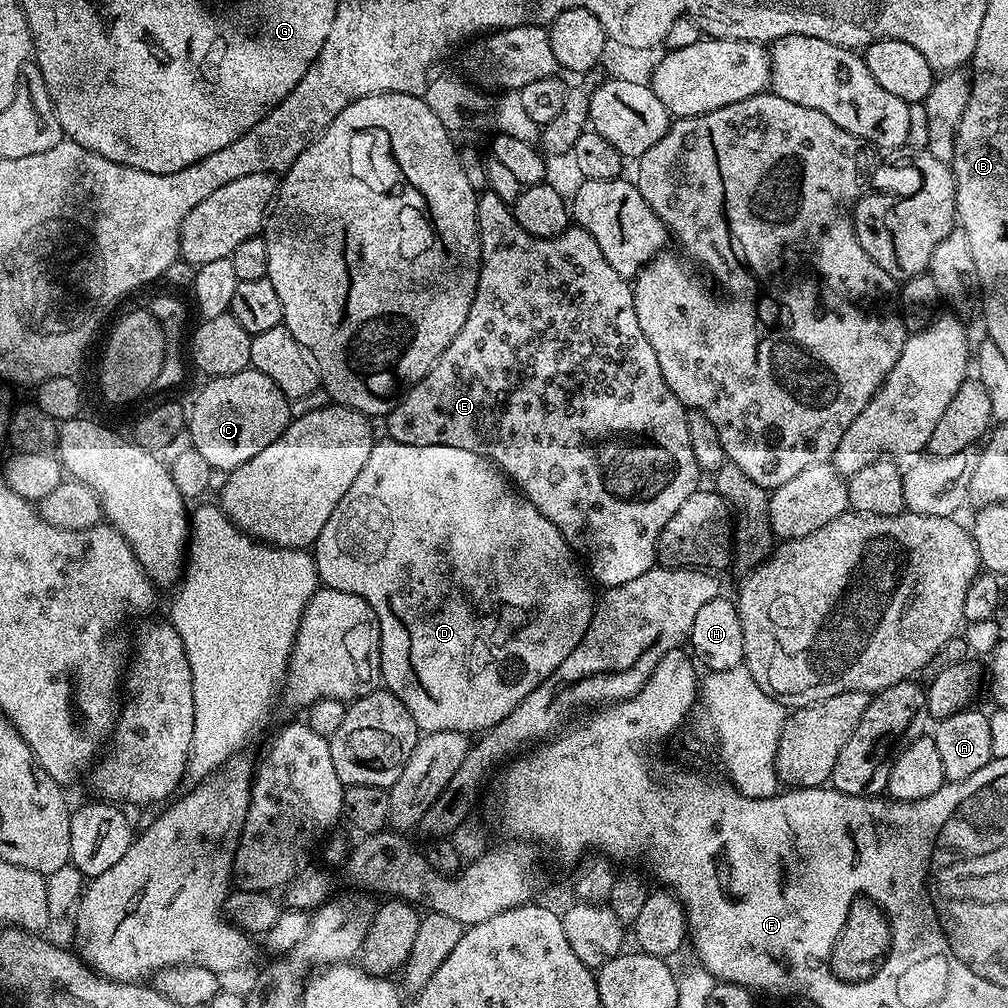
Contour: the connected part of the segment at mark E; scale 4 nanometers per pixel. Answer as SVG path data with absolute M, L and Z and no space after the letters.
M489 190L479 193L476 217L480 231L480 277L474 302L470 302L470 314L466 314L462 330L454 334L454 342L442 350L432 369L393 403L392 411L386 417L387 435L410 446L458 446L458 450L474 450L474 454L491 460L539 512L546 514L546 518L558 526L572 551L586 561L587 571L597 585L604 584L605 589L622 586L622 582L631 582L654 567L658 538L666 522L674 518L678 506L682 506L690 494L698 491L699 484L696 483L702 479L702 473L694 458L694 446L690 446L689 409L684 407L670 386L666 386L654 349L650 342L646 342L642 326L638 326L632 284L618 274L610 262L606 262L602 250L598 250L598 242L594 242L585 228L572 226L560 236L539 240L526 234L526 230L518 226L511 207Z

